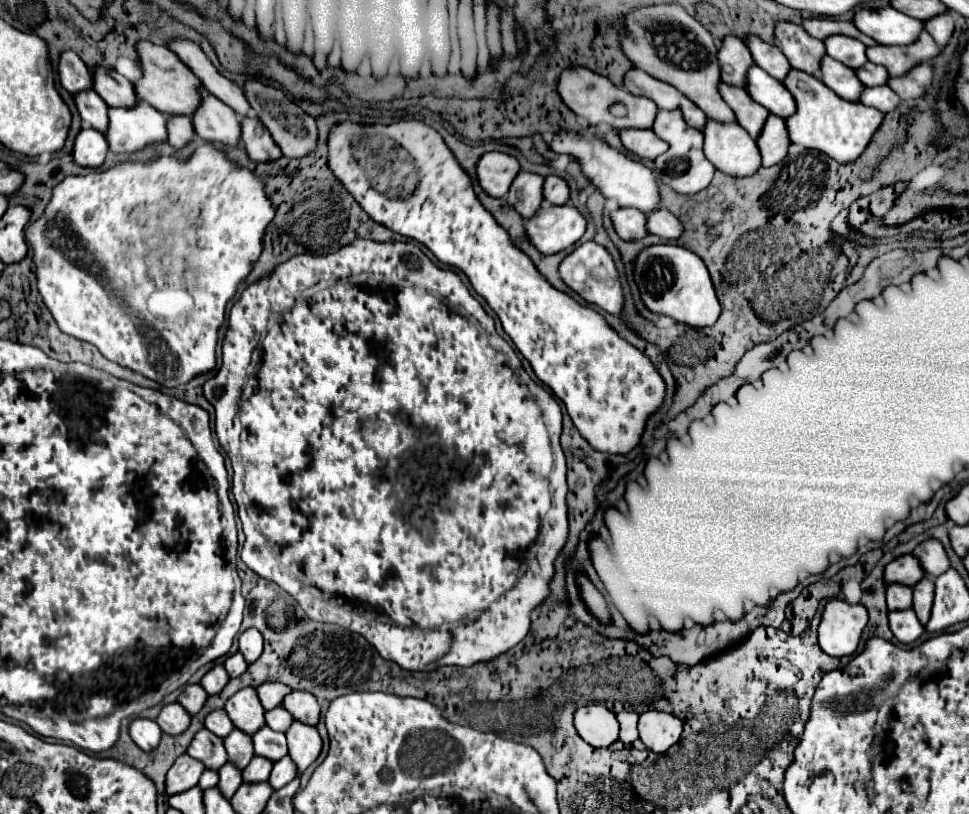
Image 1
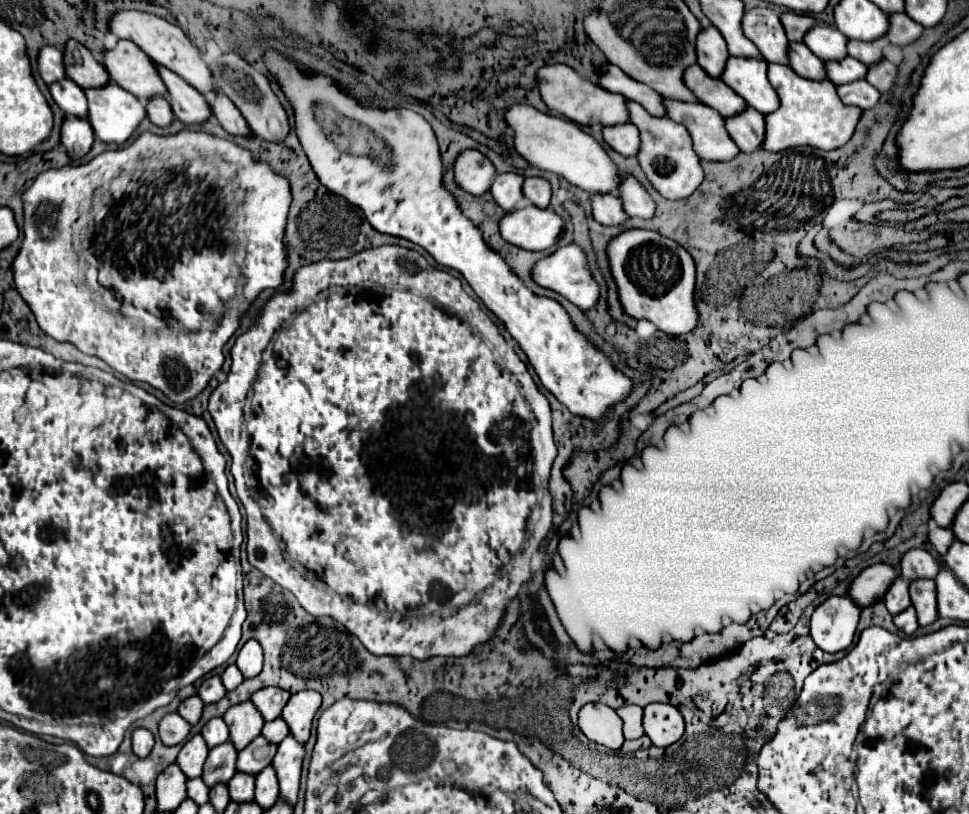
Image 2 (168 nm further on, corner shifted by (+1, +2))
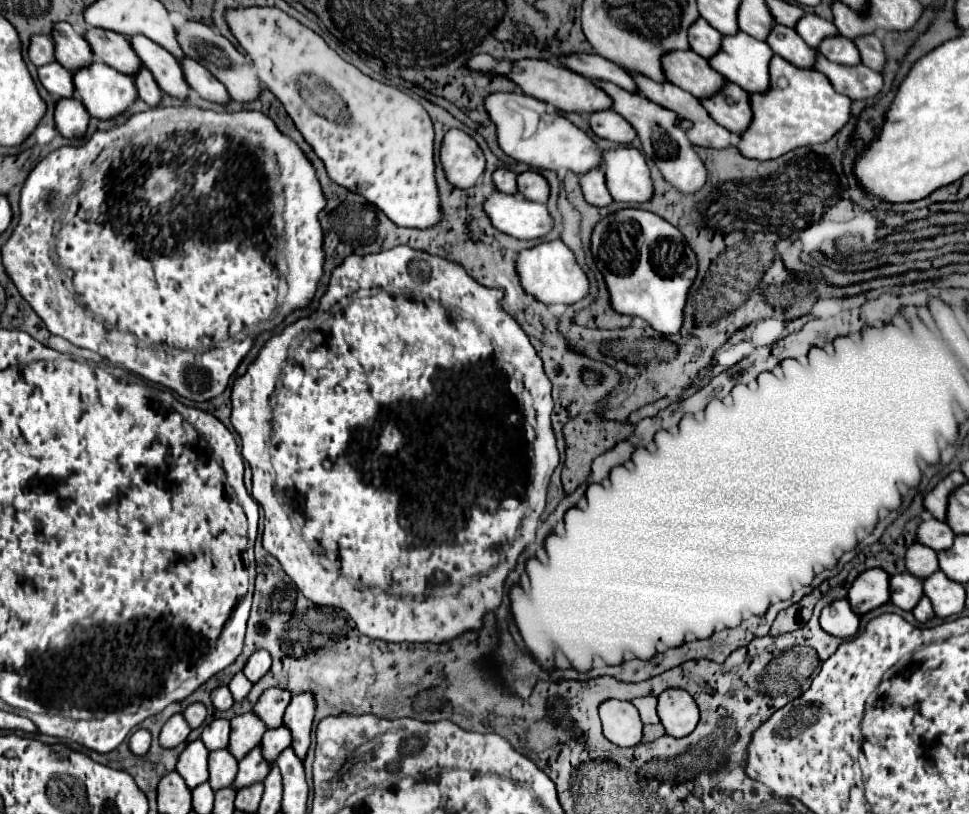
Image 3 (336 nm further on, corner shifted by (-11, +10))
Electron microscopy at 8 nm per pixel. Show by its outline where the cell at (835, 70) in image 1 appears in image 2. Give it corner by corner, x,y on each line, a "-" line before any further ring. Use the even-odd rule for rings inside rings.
791,43
787,49
787,57
789,57
789,67
803,79
827,79
825,75
825,67
823,61
817,59
817,55
813,55
803,43

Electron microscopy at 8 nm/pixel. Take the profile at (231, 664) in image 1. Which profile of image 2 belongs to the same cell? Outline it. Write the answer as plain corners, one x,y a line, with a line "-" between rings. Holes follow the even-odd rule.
229,665
229,667
225,669
225,673
221,675
221,681
223,681
223,685
225,685
227,691
233,691
233,689
239,687
239,683
243,681
243,675
241,675
241,671
237,669
237,665

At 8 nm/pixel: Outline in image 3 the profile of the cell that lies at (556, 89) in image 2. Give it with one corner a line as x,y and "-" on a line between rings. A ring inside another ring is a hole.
475,55
475,59
471,59
471,63
467,63
469,67
475,67
475,71
499,71
499,75
507,75
509,79
515,79
515,85
535,97
541,99
545,103
551,103
555,109
559,111
573,111
573,113
597,113
597,111
607,111
613,107
613,99
601,89
597,87
591,79
563,67
563,65
553,65
551,61
543,61
543,59
523,59
523,61
515,61
515,63
495,63
489,55

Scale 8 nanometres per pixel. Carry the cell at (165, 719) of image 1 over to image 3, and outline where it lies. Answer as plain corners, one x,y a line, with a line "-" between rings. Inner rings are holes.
177,713
177,715
173,715
173,717
165,723
165,727
161,729
159,743
161,743
163,747
171,749
171,747
177,747
179,743
183,743
189,733
191,733
189,723
185,721
185,717
183,717
181,713

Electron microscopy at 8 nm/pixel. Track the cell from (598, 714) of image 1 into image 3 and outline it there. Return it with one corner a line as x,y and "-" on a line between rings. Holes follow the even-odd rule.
607,699
599,705
603,735
619,747
633,747
641,741
643,723
629,701

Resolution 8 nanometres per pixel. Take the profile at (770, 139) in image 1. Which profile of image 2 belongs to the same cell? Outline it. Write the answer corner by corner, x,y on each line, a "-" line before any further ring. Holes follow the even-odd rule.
745,107
739,115
725,117
725,127
741,151
757,151
765,137
765,121
759,111

